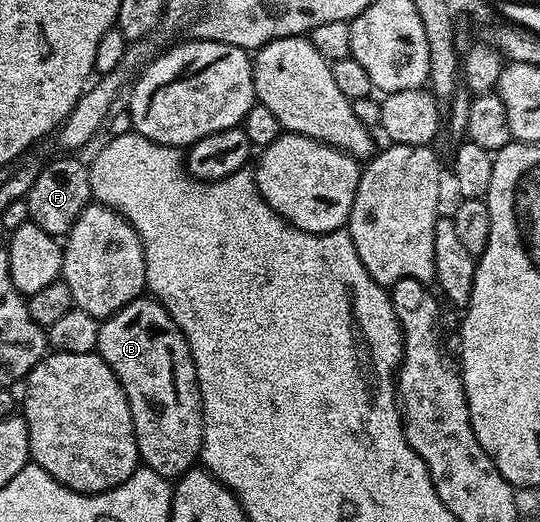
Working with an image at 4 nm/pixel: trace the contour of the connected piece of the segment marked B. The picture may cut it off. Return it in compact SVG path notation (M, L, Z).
M144 294L117 310L112 316L106 317L99 326L97 354L111 367L125 390L135 427L140 461L157 474L168 478L181 477L189 469L196 467L203 450L203 403L199 397L195 363L187 339L183 337L177 322L167 313L165 306Z

